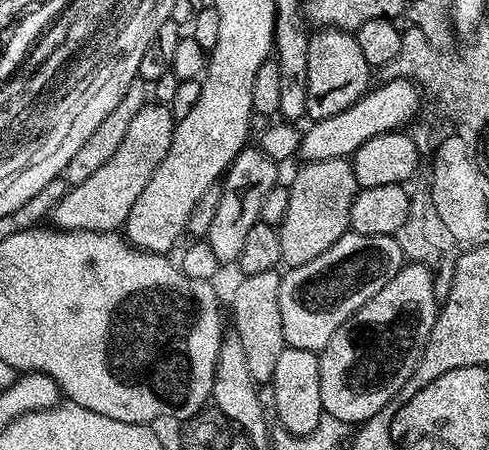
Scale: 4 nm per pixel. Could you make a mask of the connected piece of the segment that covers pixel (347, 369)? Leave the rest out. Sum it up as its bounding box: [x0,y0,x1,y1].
[318,262,440,424]

